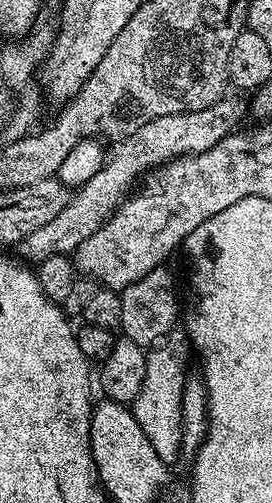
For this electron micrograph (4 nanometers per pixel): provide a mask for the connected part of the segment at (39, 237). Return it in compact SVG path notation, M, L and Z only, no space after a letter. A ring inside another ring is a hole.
M227 95L222 100L212 103L212 107L204 107L204 111L160 115L160 119L152 119L152 123L144 123L140 131L121 138L115 144L118 146L111 151L110 158L107 161L105 158L93 176L77 186L78 193L76 189L69 204L64 207L60 215L56 215L56 219L44 223L40 231L32 231L32 235L18 242L17 256L23 262L37 263L57 253L73 254L80 247L80 243L84 243L84 239L92 239L92 235L96 235L96 231L104 227L106 220L116 212L131 190L139 184L143 174L165 165L176 157L185 157L216 147L220 139L224 139L241 126L238 124L241 123L242 116L247 116L247 113L248 105L245 100L242 102L238 97Z

